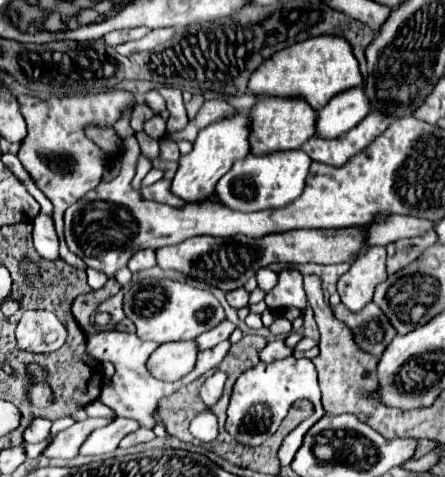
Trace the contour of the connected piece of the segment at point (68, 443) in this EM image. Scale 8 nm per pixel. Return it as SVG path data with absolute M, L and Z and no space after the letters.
M86 418L82 422L76 422L74 426L70 426L68 430L60 432L54 438L54 442L46 448L44 456L48 456L48 458L74 458L74 456L78 456L78 450L82 446L82 442L90 436L90 432L110 424L112 420L114 418Z

